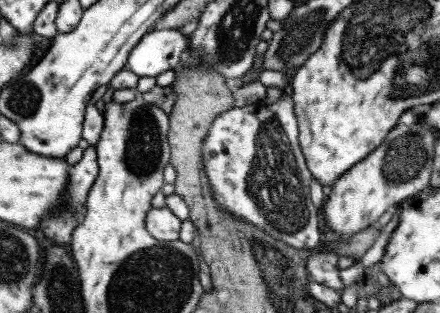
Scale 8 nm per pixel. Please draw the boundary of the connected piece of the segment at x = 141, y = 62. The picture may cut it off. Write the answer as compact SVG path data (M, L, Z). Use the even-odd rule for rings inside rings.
M177 30L150 31L134 46L124 68L130 69L138 77L156 77L179 65L187 43L190 39Z

